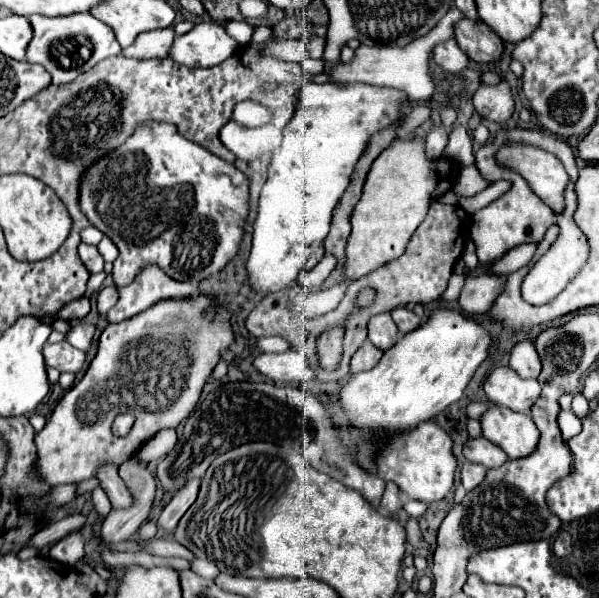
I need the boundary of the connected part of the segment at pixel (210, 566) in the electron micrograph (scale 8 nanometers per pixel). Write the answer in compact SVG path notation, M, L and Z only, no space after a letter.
M191 559L191 569L201 575L201 577L207 577L207 579L215 579L215 575L219 573L219 569L215 567L215 563L211 561L201 561L201 559Z

